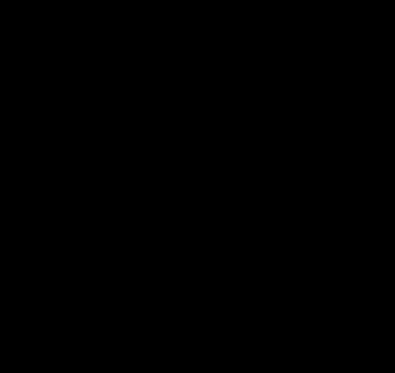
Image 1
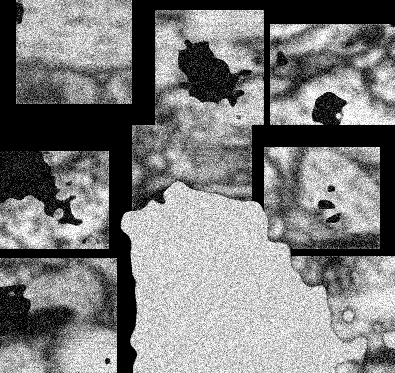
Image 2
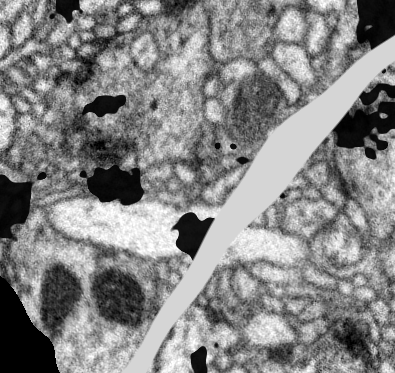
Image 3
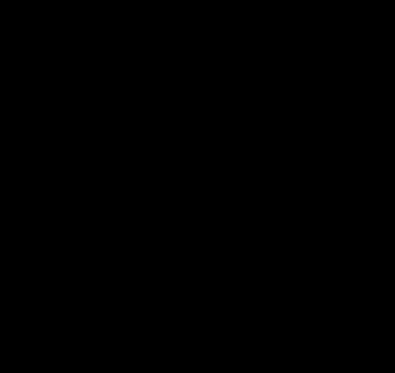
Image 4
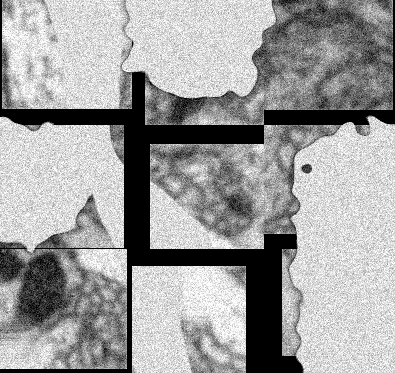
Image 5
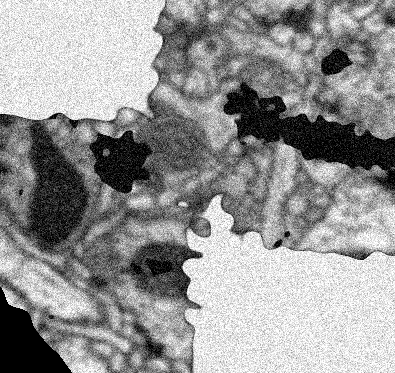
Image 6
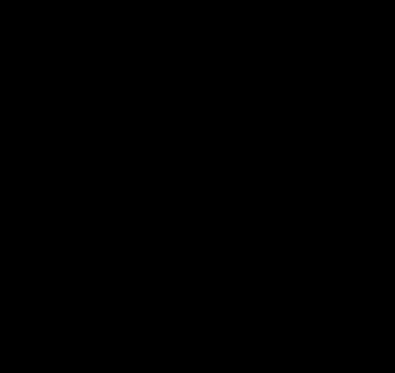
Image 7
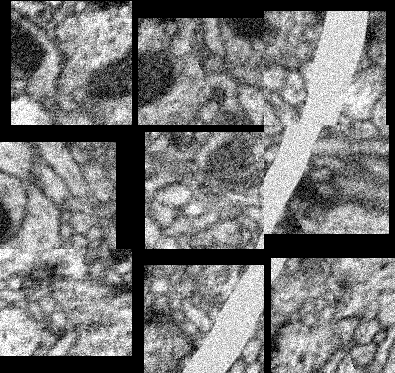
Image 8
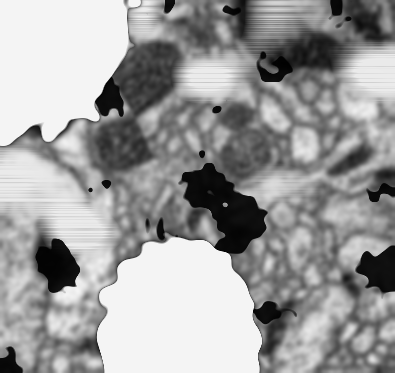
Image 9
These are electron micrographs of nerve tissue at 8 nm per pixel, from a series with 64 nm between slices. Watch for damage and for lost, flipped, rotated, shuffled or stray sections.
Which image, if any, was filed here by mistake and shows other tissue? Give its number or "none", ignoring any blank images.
2

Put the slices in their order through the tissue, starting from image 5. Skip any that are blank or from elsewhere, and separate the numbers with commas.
5, 3, 8, 6, 9

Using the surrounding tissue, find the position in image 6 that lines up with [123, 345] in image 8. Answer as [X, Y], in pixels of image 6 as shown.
[394, 71]

